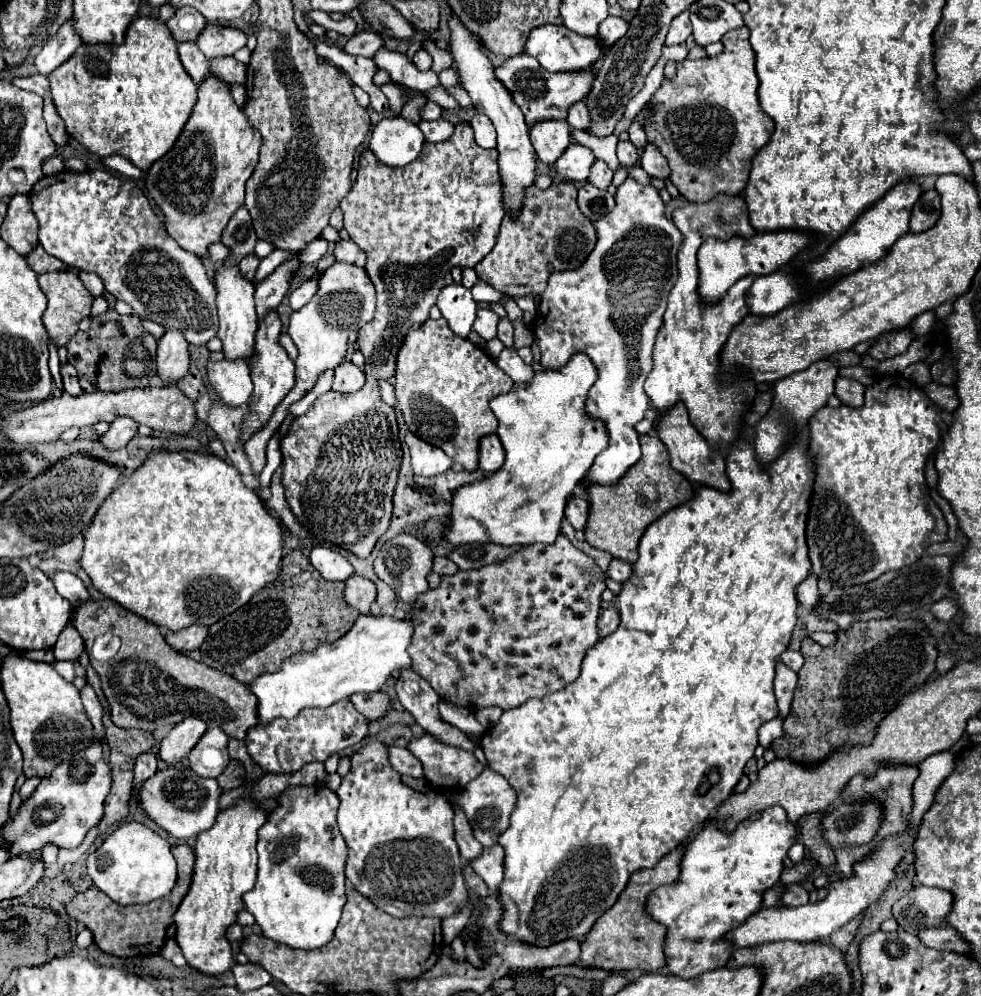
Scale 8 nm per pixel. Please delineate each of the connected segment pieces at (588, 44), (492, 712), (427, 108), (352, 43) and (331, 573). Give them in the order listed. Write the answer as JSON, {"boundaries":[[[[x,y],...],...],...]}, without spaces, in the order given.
{"boundaries":[[[[545,24],[545,26],[535,28],[529,34],[529,40],[525,44],[525,52],[529,56],[537,58],[539,64],[547,72],[579,72],[579,70],[587,70],[587,68],[595,66],[601,60],[601,54],[603,54],[597,38],[579,36],[577,32],[563,30],[563,26],[553,26],[553,24]]],[[[481,708],[481,710],[475,712],[475,718],[477,718],[477,722],[481,726],[489,728],[489,726],[493,726],[501,718],[501,714],[503,714],[501,708]]],[[[427,102],[427,104],[419,110],[421,120],[439,120],[441,114],[443,114],[443,108],[437,106],[437,104],[433,104],[433,102]]],[[[357,32],[349,38],[349,42],[345,44],[345,52],[351,56],[365,56],[365,58],[373,58],[375,52],[383,46],[381,36],[373,34],[373,32]]],[[[313,546],[309,560],[325,580],[347,580],[355,572],[351,562],[341,552],[325,546]]]]}

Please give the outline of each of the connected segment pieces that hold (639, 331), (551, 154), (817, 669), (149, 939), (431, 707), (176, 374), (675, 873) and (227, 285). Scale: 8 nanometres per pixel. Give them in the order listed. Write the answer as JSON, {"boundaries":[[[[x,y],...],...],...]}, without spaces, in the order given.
{"boundaries":[[[[629,176],[629,178],[617,188],[617,192],[615,192],[615,202],[617,202],[615,208],[613,208],[611,212],[607,212],[607,216],[603,216],[601,220],[595,222],[597,244],[595,244],[593,252],[589,254],[589,258],[585,260],[585,264],[583,264],[581,268],[577,268],[577,270],[571,270],[571,272],[553,272],[553,274],[551,274],[547,288],[545,288],[545,292],[541,294],[541,304],[539,304],[539,312],[537,312],[539,318],[535,318],[535,322],[533,322],[533,326],[535,326],[535,336],[537,336],[539,346],[541,346],[541,366],[543,366],[543,368],[557,370],[557,368],[565,366],[567,360],[569,360],[573,354],[577,354],[577,352],[585,352],[587,356],[591,356],[593,364],[599,368],[599,380],[595,382],[595,386],[593,386],[591,392],[589,392],[587,412],[589,412],[589,416],[599,418],[599,420],[605,422],[607,432],[609,432],[609,446],[595,458],[593,466],[591,466],[591,470],[589,470],[589,474],[587,474],[587,478],[585,478],[587,482],[597,482],[597,484],[615,484],[615,482],[623,476],[623,472],[627,472],[627,468],[631,468],[631,466],[639,460],[639,456],[641,456],[639,436],[637,436],[637,432],[635,432],[635,424],[637,424],[639,420],[643,420],[643,418],[645,418],[645,412],[649,410],[649,398],[647,398],[647,394],[643,392],[643,382],[645,382],[645,378],[649,376],[651,366],[653,366],[653,364],[651,364],[651,352],[653,352],[653,346],[655,346],[655,336],[657,336],[657,332],[659,332],[659,324],[663,324],[663,312],[667,310],[667,296],[669,296],[669,292],[671,292],[671,288],[675,286],[675,280],[677,280],[677,276],[679,276],[679,270],[677,270],[677,252],[679,252],[679,244],[683,244],[683,234],[675,228],[675,224],[673,224],[669,218],[665,218],[665,204],[663,204],[663,200],[661,200],[657,188],[653,188],[653,186],[643,186],[643,184],[639,184],[637,180],[633,180],[633,178]]],[[[543,120],[535,122],[529,130],[531,144],[537,152],[537,158],[545,164],[555,164],[555,160],[571,144],[567,120]]],[[[887,618],[855,624],[849,632],[839,634],[833,646],[821,646],[819,642],[805,638],[801,654],[805,656],[805,666],[797,674],[799,682],[791,702],[791,712],[783,722],[785,734],[771,744],[771,750],[775,750],[777,758],[785,756],[805,766],[813,766],[841,744],[869,744],[879,720],[883,720],[913,686],[927,682],[935,674],[939,650],[937,638],[921,620]]],[[[187,844],[175,846],[173,856],[177,860],[179,876],[177,876],[175,888],[171,890],[171,894],[167,894],[167,898],[159,898],[159,900],[153,900],[153,902],[143,904],[143,906],[125,906],[125,908],[121,908],[119,904],[115,904],[111,898],[107,898],[101,890],[97,890],[93,886],[93,888],[77,894],[69,904],[65,904],[67,918],[83,922],[85,928],[91,930],[93,942],[97,944],[97,948],[103,950],[105,954],[119,956],[119,958],[157,956],[161,952],[163,944],[165,944],[167,926],[173,924],[173,914],[177,912],[181,900],[185,898],[185,894],[189,890],[191,874],[193,874],[193,862],[195,862],[193,848],[189,848]]],[[[413,670],[401,672],[401,678],[397,680],[397,696],[403,708],[411,712],[415,722],[425,730],[425,734],[433,734],[439,742],[461,750],[475,750],[475,744],[467,738],[465,732],[439,718],[439,696],[419,674]]],[[[167,330],[157,348],[157,376],[161,378],[163,386],[177,384],[189,372],[189,350],[187,340],[179,330]]],[[[687,842],[679,844],[673,852],[663,856],[659,864],[651,870],[639,870],[631,880],[627,882],[627,888],[621,892],[617,904],[613,904],[591,928],[591,932],[585,936],[581,944],[581,962],[587,966],[597,966],[603,970],[641,970],[641,972],[659,972],[665,966],[665,934],[667,928],[663,924],[651,920],[651,916],[645,912],[647,900],[651,892],[663,884],[671,884],[679,880],[681,872],[681,858]]],[[[219,268],[215,272],[217,286],[217,308],[219,308],[219,332],[217,336],[223,342],[223,354],[227,360],[245,360],[251,364],[255,358],[255,332],[257,332],[257,310],[255,310],[255,286],[251,280],[245,280],[239,268]]]]}

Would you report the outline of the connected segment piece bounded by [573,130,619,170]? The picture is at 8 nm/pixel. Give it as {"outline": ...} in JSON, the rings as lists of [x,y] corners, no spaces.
{"outline":[[[577,130],[577,132],[573,132],[573,138],[575,138],[575,142],[591,148],[593,154],[595,154],[595,158],[605,160],[607,166],[611,166],[613,170],[619,168],[619,160],[615,156],[615,146],[617,146],[619,138],[615,134],[611,134],[607,138],[595,138],[595,136],[587,134],[585,130]]]}

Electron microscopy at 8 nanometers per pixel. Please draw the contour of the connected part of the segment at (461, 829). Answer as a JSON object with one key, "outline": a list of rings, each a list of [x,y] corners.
{"outline":[[[453,804],[453,808],[455,808],[455,840],[457,840],[457,846],[459,846],[461,856],[467,862],[471,862],[473,858],[477,858],[481,854],[483,846],[473,838],[473,832],[471,832],[471,826],[467,822],[463,808],[459,808],[457,804]]]}

